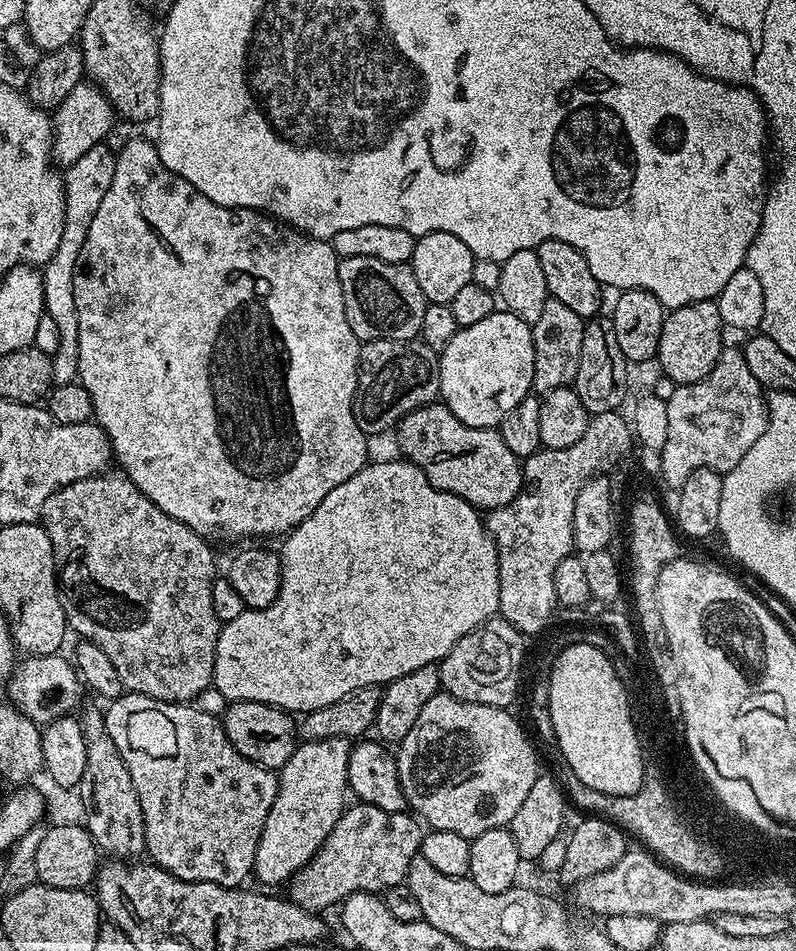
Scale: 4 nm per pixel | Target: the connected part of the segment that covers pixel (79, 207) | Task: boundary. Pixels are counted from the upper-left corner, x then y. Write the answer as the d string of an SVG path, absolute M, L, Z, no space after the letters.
M96 145L82 155L78 161L69 167L64 174L64 222L59 238L58 249L48 263L43 265L44 277L44 311L54 318L58 326L59 344L62 356L68 362L74 362L78 356L78 318L77 306L74 303L74 278L76 277L77 260L82 246L86 242L90 223L98 212L98 202L106 196L106 191L113 182L115 155L112 150L103 145Z

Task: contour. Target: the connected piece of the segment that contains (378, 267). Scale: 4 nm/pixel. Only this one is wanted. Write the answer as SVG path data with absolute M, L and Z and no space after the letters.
M343 258L338 266L338 278L342 282L342 302L346 302L350 330L354 330L361 342L412 342L419 337L426 301L408 264L378 262L378 258Z

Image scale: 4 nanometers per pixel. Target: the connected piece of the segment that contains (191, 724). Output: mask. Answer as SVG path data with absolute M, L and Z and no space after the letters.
M125 691L123 696L111 701L103 709L104 729L106 734L114 740L114 746L118 746L118 754L122 754L122 762L126 762L126 770L130 770L130 778L134 782L134 790L138 794L138 802L142 806L142 818L144 819L144 847L151 863L165 868L170 874L174 874L183 880L201 880L202 882L214 882L224 888L239 888L253 871L252 863L258 850L258 841L262 830L266 826L266 818L270 814L270 806L274 806L278 776L271 768L263 768L261 764L255 764L250 758L238 754L234 746L226 738L223 723L215 715L206 713L197 706L188 702L169 702L167 700L155 700L149 696L143 696L137 692Z

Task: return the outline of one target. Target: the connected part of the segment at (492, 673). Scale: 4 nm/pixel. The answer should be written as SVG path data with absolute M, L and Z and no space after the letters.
M493 618L466 634L439 661L440 687L462 702L478 702L495 708L513 707L520 692L520 675L527 654L526 637L509 620Z

